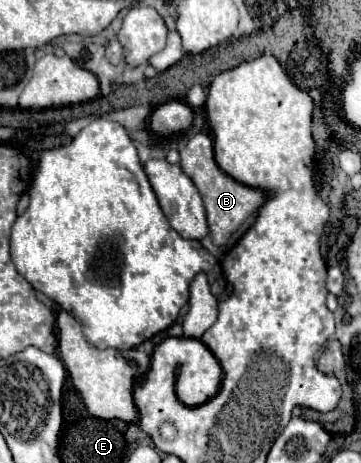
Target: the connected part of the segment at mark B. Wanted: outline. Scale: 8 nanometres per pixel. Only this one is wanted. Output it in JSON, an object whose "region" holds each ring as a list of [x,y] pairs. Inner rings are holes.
{"region":[[[198,133],[192,139],[188,139],[180,147],[180,167],[182,171],[194,181],[198,187],[204,207],[206,207],[206,217],[208,217],[208,227],[210,227],[210,237],[214,245],[226,245],[230,235],[244,223],[244,219],[252,213],[256,213],[262,203],[266,201],[264,191],[246,187],[232,177],[228,177],[214,161],[214,151],[212,151],[212,139],[206,133]]]}

